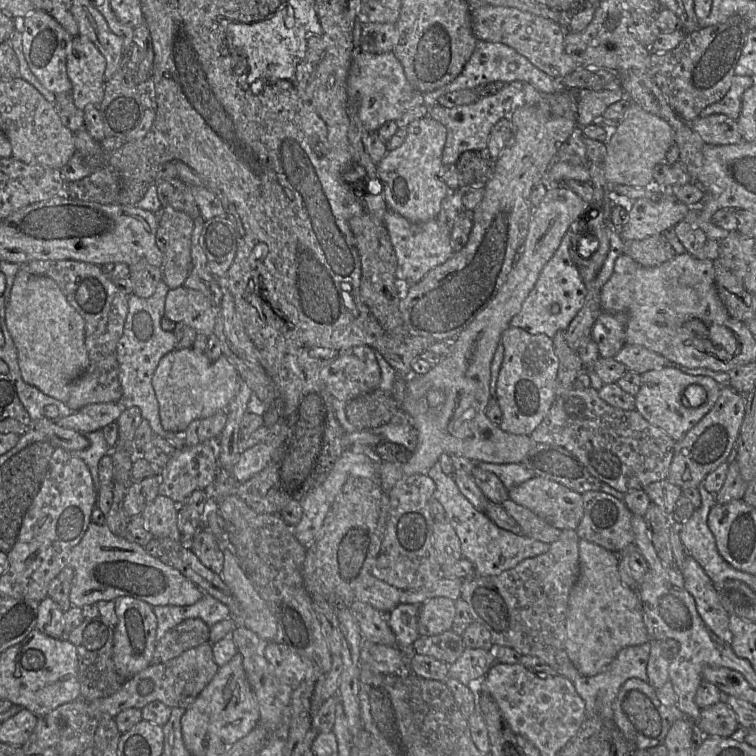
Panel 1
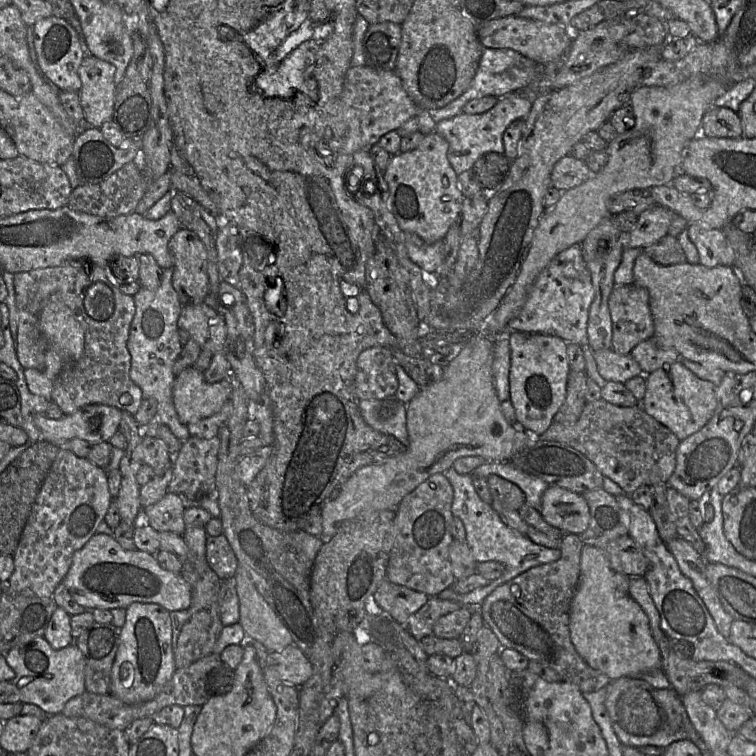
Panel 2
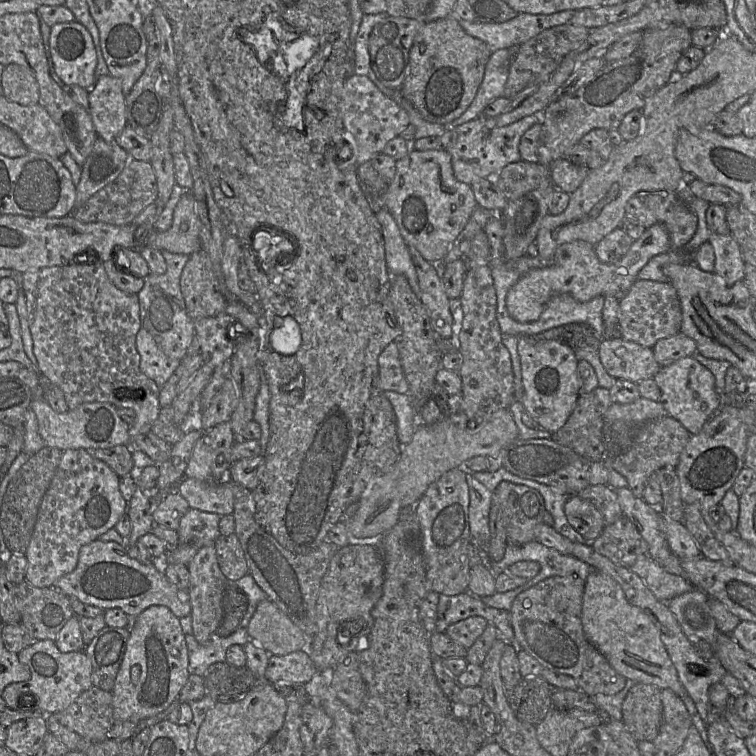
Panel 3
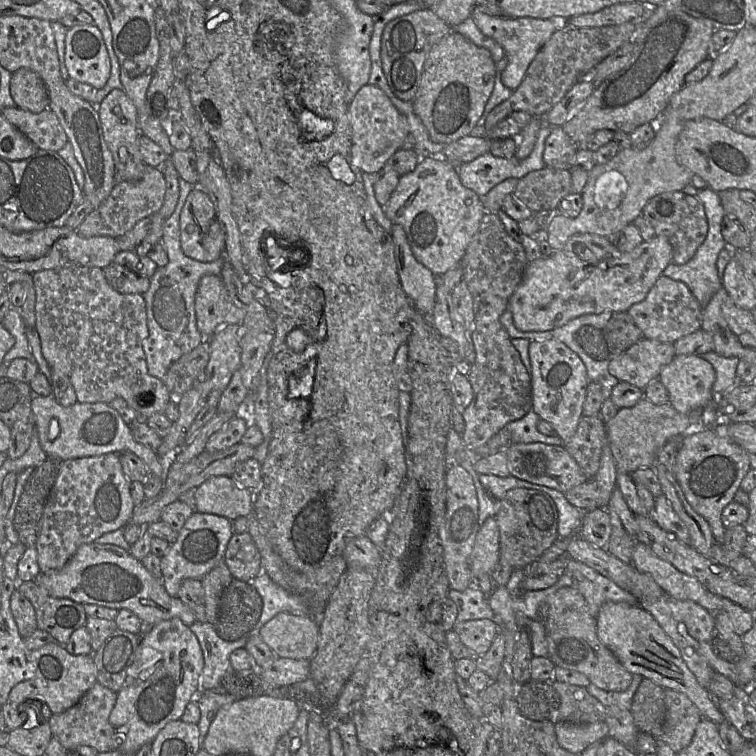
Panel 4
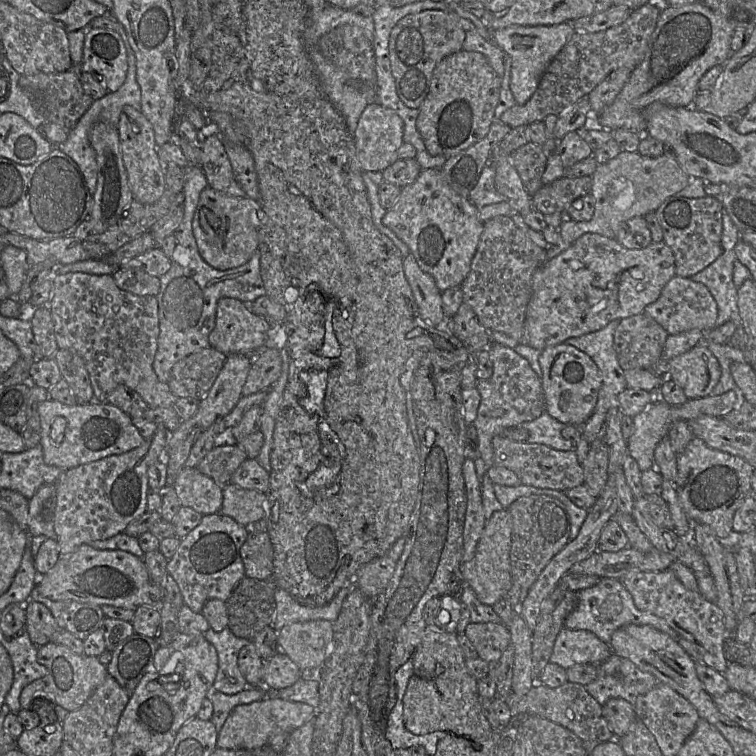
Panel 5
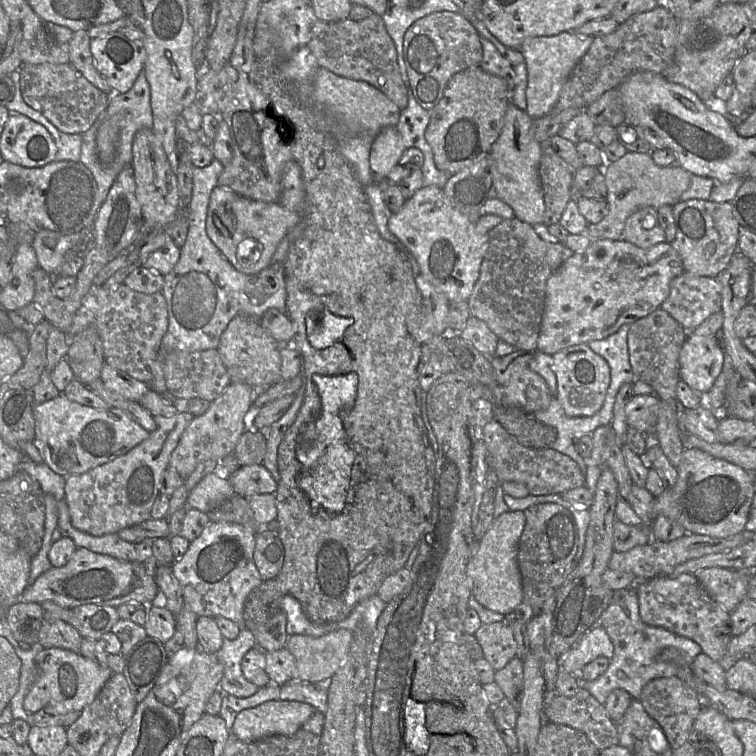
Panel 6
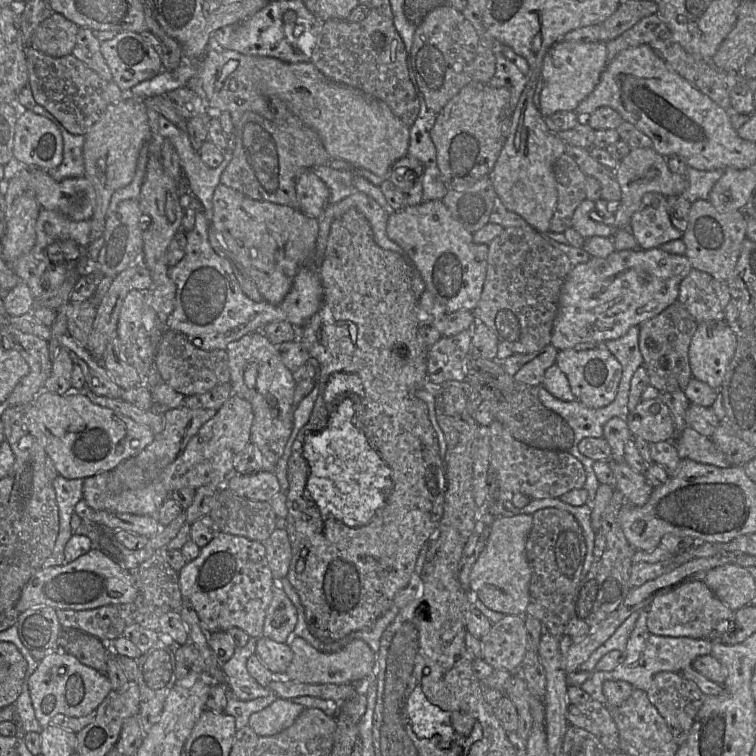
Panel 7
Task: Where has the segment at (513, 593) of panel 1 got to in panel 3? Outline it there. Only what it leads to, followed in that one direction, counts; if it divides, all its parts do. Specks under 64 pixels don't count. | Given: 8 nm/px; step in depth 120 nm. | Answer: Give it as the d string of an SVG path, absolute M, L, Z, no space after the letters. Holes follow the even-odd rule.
M552 576L519 594L509 610L514 642L544 668L571 676L588 696L613 695L627 684L604 655L586 638L581 622L585 581L575 576Z

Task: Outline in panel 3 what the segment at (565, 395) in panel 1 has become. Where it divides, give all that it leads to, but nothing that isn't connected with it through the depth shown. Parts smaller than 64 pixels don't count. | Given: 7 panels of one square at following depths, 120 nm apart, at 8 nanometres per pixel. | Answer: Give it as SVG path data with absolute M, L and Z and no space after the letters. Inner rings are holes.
M664 416L648 421L639 426L634 433L632 443L627 451L620 457L613 460L610 465L607 465L605 461L602 462L608 469L615 470L621 474L627 480L627 487L632 491L634 496L642 499L647 480L653 476L658 469L665 466L672 466L676 468L679 456L686 446L689 438L689 432L677 420L670 416Z

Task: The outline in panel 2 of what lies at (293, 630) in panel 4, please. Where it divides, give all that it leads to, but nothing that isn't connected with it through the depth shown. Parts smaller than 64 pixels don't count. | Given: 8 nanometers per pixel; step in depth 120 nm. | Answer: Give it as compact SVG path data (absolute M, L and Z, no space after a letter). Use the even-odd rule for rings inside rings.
M238 565L233 578L239 598L239 624L247 641L257 641L274 652L292 645L290 633L257 591L248 572Z

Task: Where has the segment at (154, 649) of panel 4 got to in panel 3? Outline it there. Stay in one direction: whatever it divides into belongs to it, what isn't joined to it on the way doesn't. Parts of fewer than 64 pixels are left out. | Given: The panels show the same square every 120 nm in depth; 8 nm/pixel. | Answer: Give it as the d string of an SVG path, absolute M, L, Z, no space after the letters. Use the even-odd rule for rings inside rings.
M150 606L135 617L112 694L113 716L139 722L167 710L190 675L189 651L179 618L165 606Z

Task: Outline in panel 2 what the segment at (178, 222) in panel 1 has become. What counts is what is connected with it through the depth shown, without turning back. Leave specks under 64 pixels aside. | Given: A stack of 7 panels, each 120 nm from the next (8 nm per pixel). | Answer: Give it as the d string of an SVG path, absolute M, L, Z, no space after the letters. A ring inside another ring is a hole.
M185 227L180 228L170 239L168 248L174 258L172 285L181 305L205 302L210 292L207 251L197 234Z

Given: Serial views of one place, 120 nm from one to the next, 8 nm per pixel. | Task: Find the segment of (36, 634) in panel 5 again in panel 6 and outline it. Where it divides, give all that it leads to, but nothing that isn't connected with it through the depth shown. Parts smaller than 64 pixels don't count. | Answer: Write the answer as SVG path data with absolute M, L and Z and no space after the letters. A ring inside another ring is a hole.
M44 612L44 619L39 631L39 644L43 648L61 648L74 653L80 652L83 637L72 625L53 619Z

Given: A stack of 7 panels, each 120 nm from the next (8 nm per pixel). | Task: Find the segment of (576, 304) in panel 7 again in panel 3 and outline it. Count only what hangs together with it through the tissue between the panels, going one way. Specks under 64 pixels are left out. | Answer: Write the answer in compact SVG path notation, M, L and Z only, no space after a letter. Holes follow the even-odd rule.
M654 224L634 240L628 252L619 261L603 263L595 253L593 244L575 240L562 244L553 256L553 265L533 268L521 276L509 290L506 305L512 319L520 323L530 323L539 319L548 301L562 294L569 294L579 302L587 302L597 296L611 295L621 299L638 280L640 270L655 256L672 249L666 228Z

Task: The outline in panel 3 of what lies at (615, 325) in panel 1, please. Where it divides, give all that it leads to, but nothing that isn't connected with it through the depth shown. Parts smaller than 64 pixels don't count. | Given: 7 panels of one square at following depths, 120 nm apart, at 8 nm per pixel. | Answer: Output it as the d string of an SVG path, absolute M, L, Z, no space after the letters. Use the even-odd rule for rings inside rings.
M637 280L619 299L619 325L621 338L652 348L657 341L680 332L682 310L677 291L670 282Z

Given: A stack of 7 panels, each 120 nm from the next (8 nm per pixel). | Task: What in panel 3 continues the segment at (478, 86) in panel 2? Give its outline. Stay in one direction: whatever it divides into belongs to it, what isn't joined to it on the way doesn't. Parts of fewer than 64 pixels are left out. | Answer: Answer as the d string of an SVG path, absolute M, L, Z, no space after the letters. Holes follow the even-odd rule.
M511 48L492 52L486 64L482 83L468 109L450 125L455 127L476 119L483 110L495 99L503 96L509 76L509 66L514 58Z

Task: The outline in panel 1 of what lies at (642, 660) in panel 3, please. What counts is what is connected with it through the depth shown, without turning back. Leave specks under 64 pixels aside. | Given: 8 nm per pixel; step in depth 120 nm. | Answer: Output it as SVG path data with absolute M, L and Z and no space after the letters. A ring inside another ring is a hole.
M580 539L580 574L568 600L565 647L569 659L584 676L603 672L624 648L650 641L637 591L624 585L616 553Z

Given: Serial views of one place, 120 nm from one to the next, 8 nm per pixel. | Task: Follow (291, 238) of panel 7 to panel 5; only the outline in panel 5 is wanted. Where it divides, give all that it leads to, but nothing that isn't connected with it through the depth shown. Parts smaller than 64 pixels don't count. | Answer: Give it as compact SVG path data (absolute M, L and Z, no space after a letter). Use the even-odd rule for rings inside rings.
M206 187L192 220L192 230L201 257L213 268L229 270L247 263L258 252L260 204L249 197L233 197Z

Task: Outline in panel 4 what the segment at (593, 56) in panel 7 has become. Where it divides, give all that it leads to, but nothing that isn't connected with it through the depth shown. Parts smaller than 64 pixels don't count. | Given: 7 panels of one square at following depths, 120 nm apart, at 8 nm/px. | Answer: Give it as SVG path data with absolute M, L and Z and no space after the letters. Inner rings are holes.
M473 10L471 12L471 17L484 35L492 38L505 49L509 63L503 70L501 77L503 84L511 90L515 90L519 87L525 77L529 65L537 55L540 48L558 29L558 23L566 19L551 18L543 20L531 17L493 17Z

